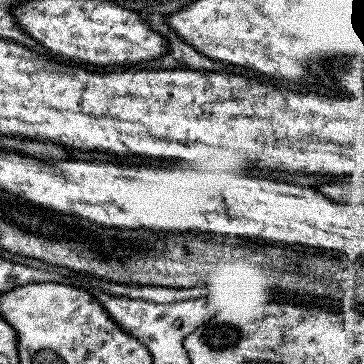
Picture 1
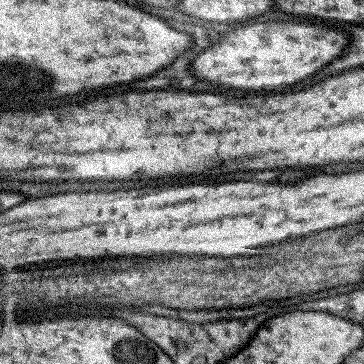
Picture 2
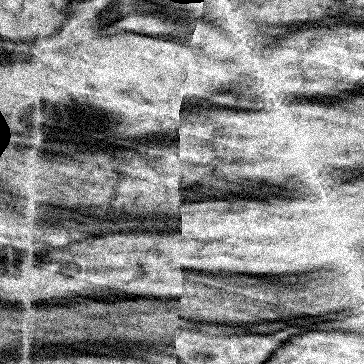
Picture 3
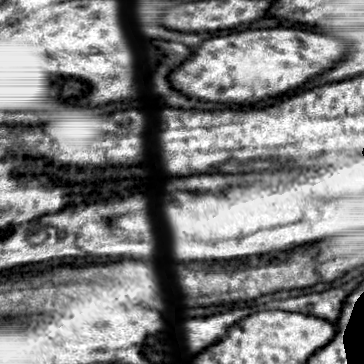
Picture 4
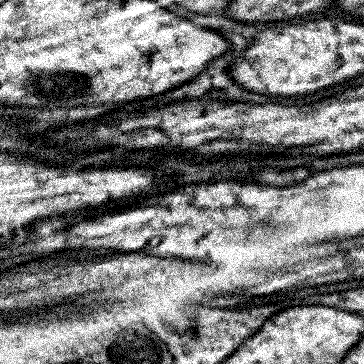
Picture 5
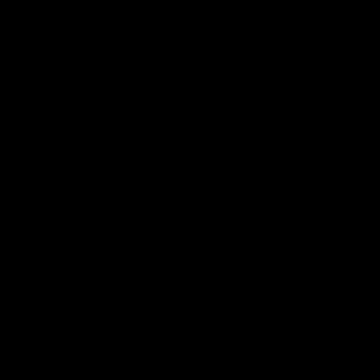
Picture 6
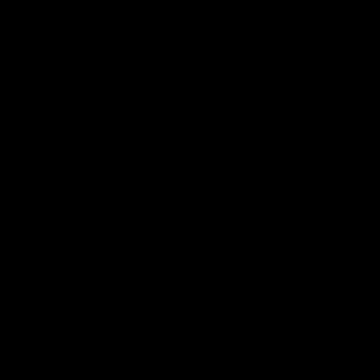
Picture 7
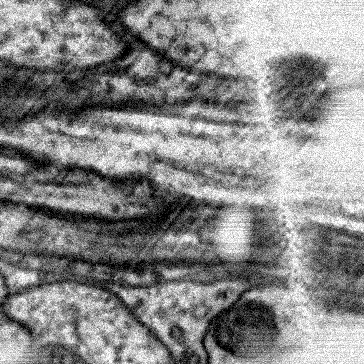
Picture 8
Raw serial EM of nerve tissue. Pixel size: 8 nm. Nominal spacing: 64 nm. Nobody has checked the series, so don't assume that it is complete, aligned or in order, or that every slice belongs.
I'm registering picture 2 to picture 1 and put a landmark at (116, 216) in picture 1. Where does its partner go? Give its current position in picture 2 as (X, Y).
(219, 239)

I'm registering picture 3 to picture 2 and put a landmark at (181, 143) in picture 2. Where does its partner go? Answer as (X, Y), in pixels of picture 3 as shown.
(234, 161)

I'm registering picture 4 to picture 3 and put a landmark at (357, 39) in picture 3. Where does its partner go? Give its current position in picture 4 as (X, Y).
(272, 42)

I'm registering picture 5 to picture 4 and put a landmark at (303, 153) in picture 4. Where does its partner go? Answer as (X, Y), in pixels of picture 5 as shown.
(339, 147)

